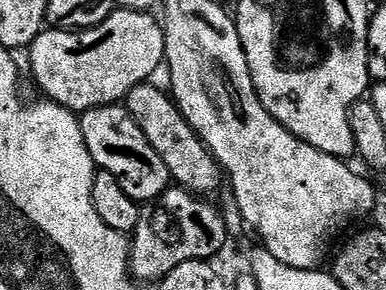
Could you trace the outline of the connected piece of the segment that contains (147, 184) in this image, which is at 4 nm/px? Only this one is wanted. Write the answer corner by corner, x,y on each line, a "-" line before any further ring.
116,104
82,111
79,127
96,167
114,176
117,184
125,188
125,196
140,204
151,204
162,199
163,193
172,185
171,173
169,168
165,168
165,160
153,152
153,144
145,140
141,128
137,128
126,108

